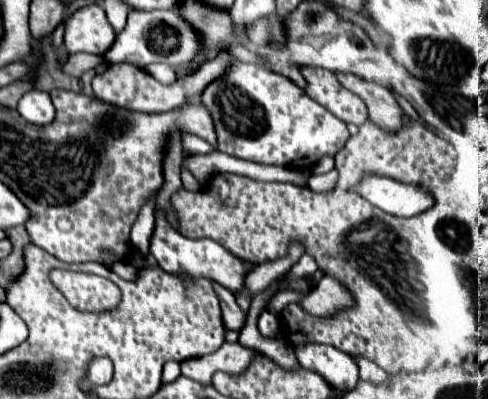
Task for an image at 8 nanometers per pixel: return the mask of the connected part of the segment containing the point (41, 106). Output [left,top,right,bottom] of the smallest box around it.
[16,90,54,126]

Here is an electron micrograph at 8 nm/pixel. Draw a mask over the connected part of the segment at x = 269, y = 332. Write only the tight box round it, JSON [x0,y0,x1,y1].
[258,312,278,338]

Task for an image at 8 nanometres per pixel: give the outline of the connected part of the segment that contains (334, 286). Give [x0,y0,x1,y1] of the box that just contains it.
[300,276,352,316]

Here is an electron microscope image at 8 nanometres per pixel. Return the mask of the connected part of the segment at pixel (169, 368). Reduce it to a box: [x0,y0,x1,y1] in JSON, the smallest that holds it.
[162,362,180,382]

